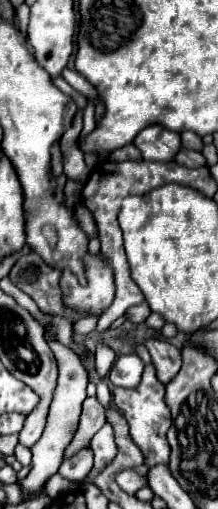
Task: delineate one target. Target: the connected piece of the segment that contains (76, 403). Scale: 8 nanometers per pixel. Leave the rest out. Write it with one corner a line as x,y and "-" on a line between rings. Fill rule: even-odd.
50,334
46,336
46,340
50,342
50,348
54,350
54,356
58,358
58,386
54,390
54,402
50,404
50,412
48,412
48,424
46,430
42,434
42,438
32,446
32,472
20,482
24,492
32,492
32,490
42,490
44,482
58,472
60,464
62,464
62,456
66,446
70,444
70,440
74,438
76,426
78,426
78,418
80,418
80,410
82,410
82,402
86,398
86,384
88,384
88,374
80,362
80,358
76,356
76,352
72,352
70,348
66,348
64,344
56,342

